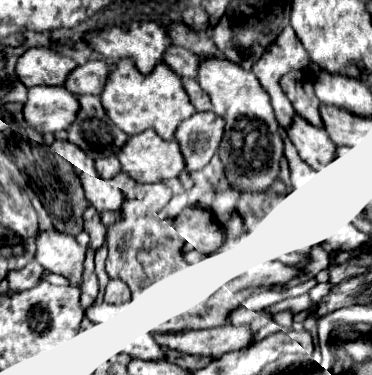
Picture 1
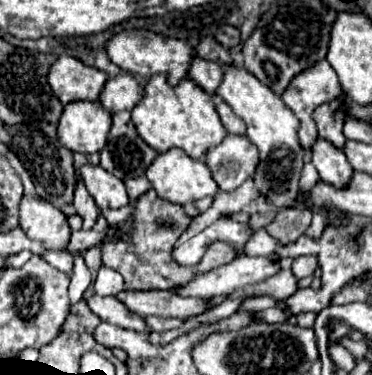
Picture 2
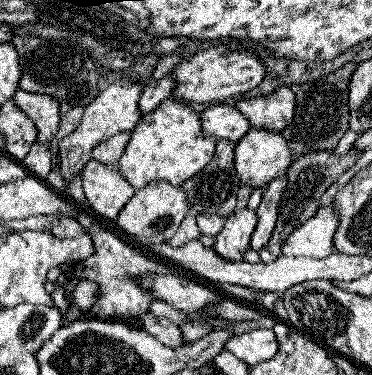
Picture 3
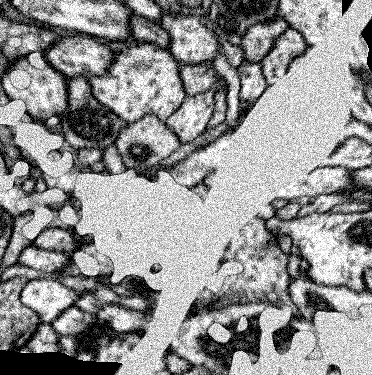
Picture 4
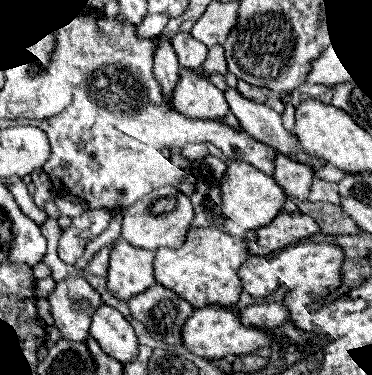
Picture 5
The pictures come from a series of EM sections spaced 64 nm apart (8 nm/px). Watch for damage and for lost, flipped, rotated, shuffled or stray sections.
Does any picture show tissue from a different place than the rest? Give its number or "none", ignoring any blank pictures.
none

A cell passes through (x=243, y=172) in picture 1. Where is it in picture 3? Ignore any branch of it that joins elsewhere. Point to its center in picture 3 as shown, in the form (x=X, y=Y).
(x=115, y=110)

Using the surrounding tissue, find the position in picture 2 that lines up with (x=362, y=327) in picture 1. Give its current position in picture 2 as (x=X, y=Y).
(x=363, y=335)

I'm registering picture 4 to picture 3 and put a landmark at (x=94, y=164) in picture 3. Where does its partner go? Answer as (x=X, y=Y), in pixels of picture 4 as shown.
(x=202, y=96)

